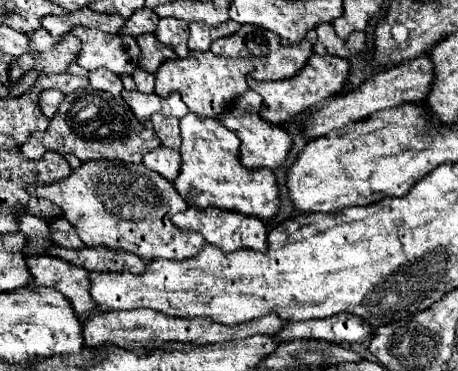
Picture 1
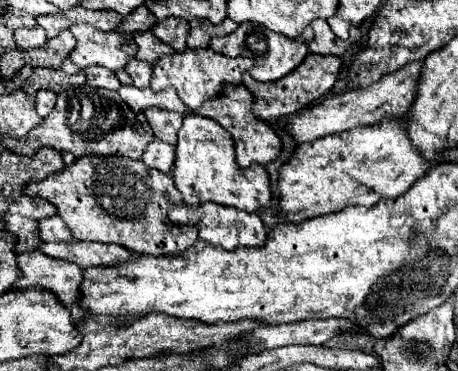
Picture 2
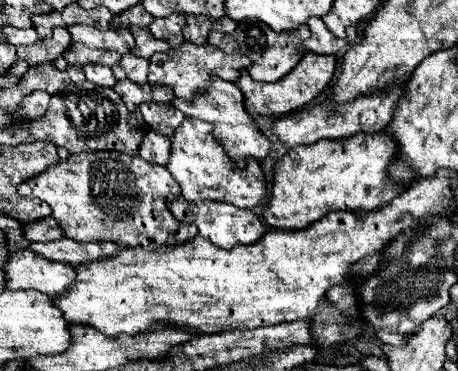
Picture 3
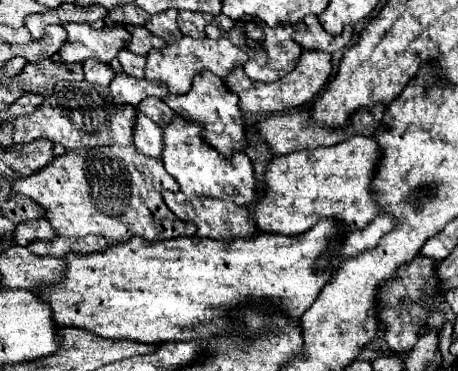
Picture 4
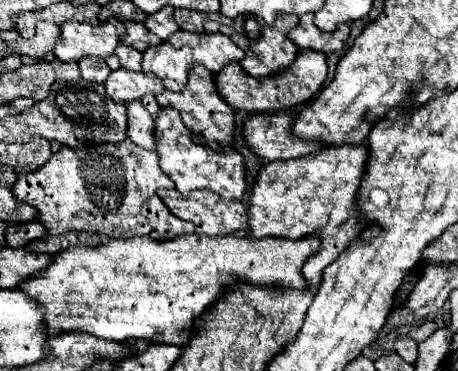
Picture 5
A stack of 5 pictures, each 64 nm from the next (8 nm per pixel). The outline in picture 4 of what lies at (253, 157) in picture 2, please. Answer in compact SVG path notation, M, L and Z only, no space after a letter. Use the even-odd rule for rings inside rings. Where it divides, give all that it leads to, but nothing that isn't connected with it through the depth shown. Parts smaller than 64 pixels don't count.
M204 72L196 84L192 84L192 90L186 96L170 96L168 106L172 106L176 112L180 112L184 118L196 120L204 124L208 144L212 144L220 154L224 154L228 160L232 160L234 152L242 152L246 148L246 128L244 128L244 118L238 106L238 94L234 94L224 80L218 76L212 76L212 72Z

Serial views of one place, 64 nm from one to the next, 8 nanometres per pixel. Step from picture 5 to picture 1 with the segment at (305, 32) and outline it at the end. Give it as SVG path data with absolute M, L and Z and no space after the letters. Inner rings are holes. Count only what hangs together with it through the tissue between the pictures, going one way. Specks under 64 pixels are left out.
M318 24L316 32L318 32L318 40L314 44L314 52L318 56L324 56L324 54L332 54L332 56L340 56L340 58L354 56L352 50L348 48L348 44L336 36L332 24Z

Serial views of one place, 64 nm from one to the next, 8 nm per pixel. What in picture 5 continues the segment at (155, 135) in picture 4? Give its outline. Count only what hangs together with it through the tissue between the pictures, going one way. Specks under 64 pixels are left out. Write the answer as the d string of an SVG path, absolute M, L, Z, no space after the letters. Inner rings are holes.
M138 100L136 104L128 104L128 136L134 144L146 150L156 150L154 120Z

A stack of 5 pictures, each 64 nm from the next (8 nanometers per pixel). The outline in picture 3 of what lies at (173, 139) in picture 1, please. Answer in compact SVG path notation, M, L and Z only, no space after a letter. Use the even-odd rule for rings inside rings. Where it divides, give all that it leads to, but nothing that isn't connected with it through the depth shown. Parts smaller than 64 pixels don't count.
M142 104L140 112L142 112L144 120L150 124L150 128L160 132L166 138L172 138L174 130L186 118L178 108L174 108L170 104Z

